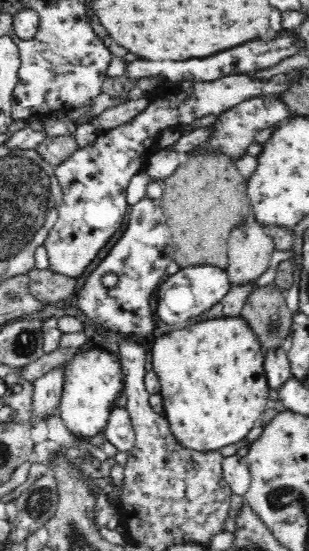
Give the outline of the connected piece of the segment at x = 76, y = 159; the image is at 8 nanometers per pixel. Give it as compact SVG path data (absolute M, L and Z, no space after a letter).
M246 74L221 76L213 81L169 82L164 81L160 86L145 93L148 99L147 108L126 125L101 132L96 141L77 150L63 164L56 167L56 173L63 186L63 203L58 207L58 219L43 244L48 253L49 269L61 275L77 278L81 276L86 267L102 253L102 248L109 239L120 229L127 213L126 189L133 176L145 171L151 153L152 143L165 130L183 132L183 127L192 124L198 118L208 115L220 115L239 103L264 95L283 93L289 87L288 77L285 74L273 75L268 81L255 79Z

